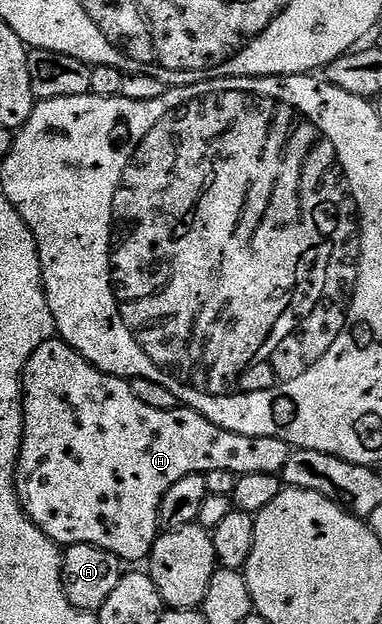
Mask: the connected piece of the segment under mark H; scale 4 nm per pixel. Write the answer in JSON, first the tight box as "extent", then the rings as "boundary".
{"extent":[16,338,291,562],"boundary":[[[60,338],[43,342],[43,346],[39,346],[35,354],[31,354],[27,366],[21,371],[21,409],[25,419],[25,433],[21,443],[21,453],[17,459],[16,479],[21,509],[37,523],[43,534],[47,534],[47,538],[51,538],[59,546],[70,544],[99,546],[118,556],[122,562],[148,561],[149,555],[153,553],[153,543],[157,541],[161,528],[159,506],[163,502],[163,494],[167,494],[167,490],[171,490],[171,486],[175,486],[179,478],[187,478],[191,474],[204,474],[211,470],[227,470],[234,472],[237,477],[247,474],[281,474],[285,471],[291,451],[289,444],[279,438],[247,438],[243,434],[231,434],[227,430],[219,430],[215,422],[207,422],[207,418],[184,406],[178,406],[175,410],[155,410],[151,406],[146,406],[143,402],[139,402],[139,398],[135,398],[135,390],[130,381],[100,372],[96,366],[88,364],[75,349]]]}

